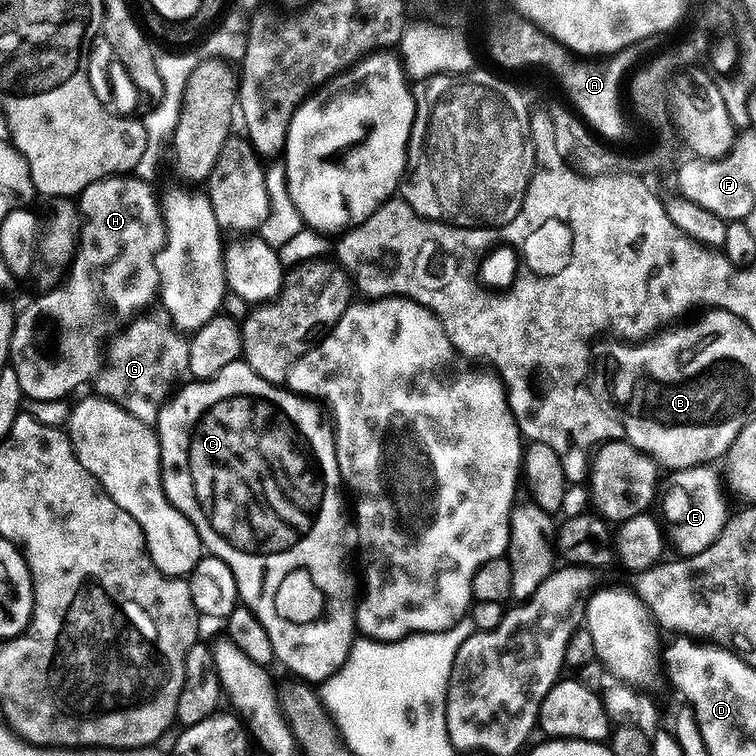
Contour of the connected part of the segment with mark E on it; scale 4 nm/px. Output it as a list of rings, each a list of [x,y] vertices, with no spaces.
[[[712,464],[682,468],[669,476],[672,477],[669,480],[667,477],[666,487],[662,492],[662,504],[664,500],[662,520],[666,525],[666,536],[671,547],[673,544],[680,556],[693,556],[706,550],[706,546],[710,546],[710,542],[714,542],[714,538],[718,538],[718,534],[722,534],[726,526],[730,515],[728,500],[724,497],[726,484],[722,479],[721,469],[719,472]]]

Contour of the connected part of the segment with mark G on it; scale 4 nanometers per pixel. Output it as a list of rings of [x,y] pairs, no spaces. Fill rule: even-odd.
[[[157,310],[153,316],[147,316],[135,319],[138,321],[122,336],[111,341],[106,352],[106,367],[96,377],[94,387],[104,399],[113,400],[119,408],[125,408],[131,416],[152,426],[174,389],[189,375],[188,340],[185,333],[174,327],[167,312]]]

